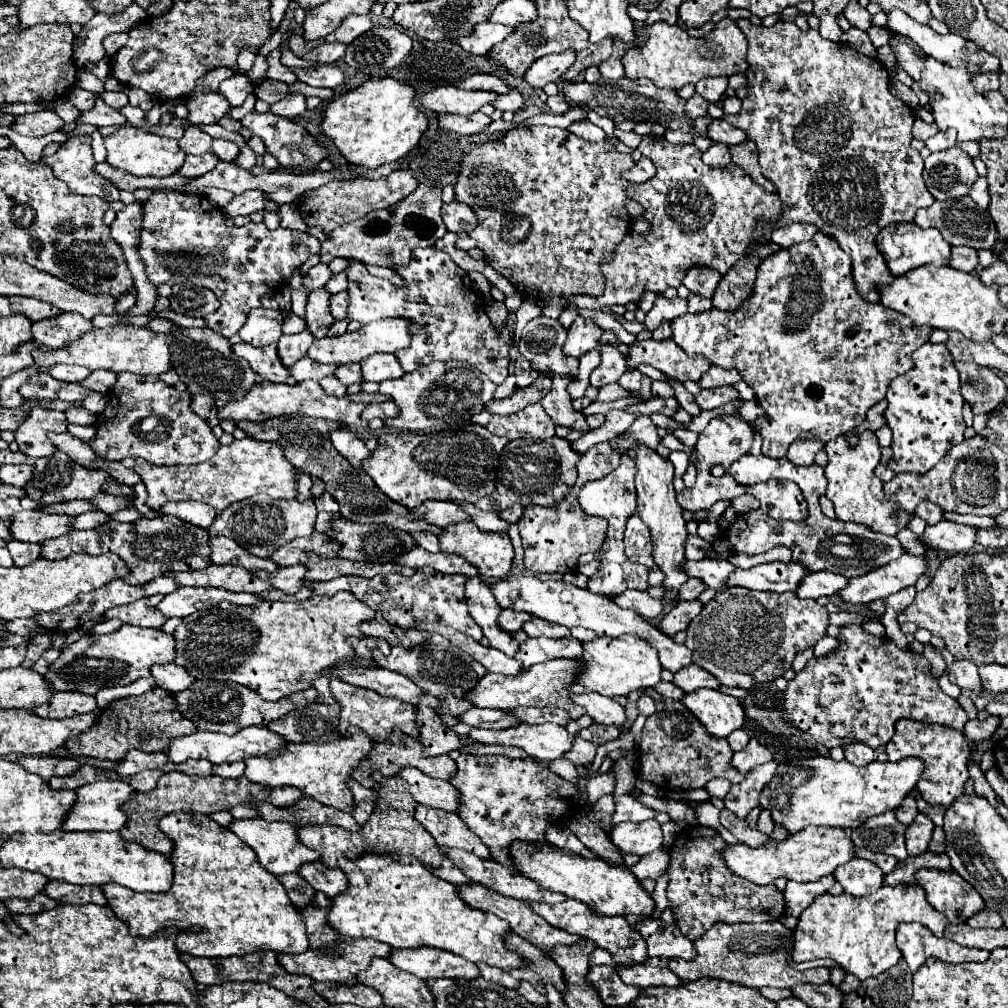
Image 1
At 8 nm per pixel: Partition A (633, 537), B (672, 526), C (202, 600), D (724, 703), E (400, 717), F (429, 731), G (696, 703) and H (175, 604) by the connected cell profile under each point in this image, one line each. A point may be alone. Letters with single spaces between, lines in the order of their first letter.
A
B
C H
D G
E
F

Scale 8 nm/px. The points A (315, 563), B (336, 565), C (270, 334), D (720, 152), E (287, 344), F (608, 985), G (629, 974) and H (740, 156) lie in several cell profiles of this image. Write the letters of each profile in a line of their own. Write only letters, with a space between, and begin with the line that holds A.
A B
C
D
E
F
G
H

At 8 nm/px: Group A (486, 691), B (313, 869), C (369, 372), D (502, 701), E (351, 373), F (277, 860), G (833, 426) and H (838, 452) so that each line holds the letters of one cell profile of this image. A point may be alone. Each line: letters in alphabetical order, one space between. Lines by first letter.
A D
B
C
E
F
G
H

